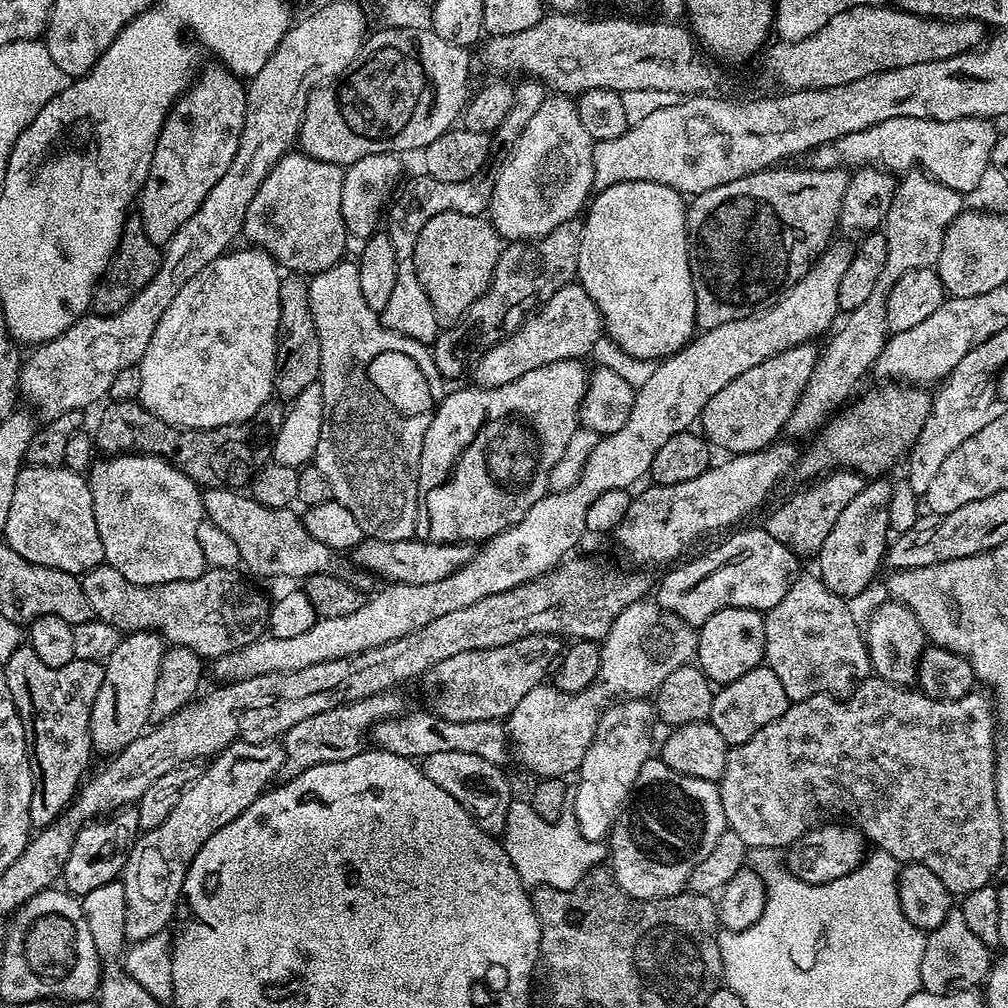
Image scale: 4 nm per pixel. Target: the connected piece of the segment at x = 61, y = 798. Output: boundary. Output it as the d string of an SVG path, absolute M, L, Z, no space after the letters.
M22 646L10 654L8 660L3 661L2 671L6 674L6 686L10 686L10 694L14 698L16 708L20 712L20 721L26 734L26 746L28 747L28 761L32 771L32 793L30 794L30 818L32 819L33 829L45 828L48 824L53 824L59 816L64 815L69 804L72 803L82 781L85 779L84 771L88 768L88 759L94 756L92 751L92 739L90 738L90 710L94 710L94 698L98 698L98 686L102 686L104 677L104 665L99 660L72 660L66 666L46 666L46 662L38 659L38 654L27 646Z

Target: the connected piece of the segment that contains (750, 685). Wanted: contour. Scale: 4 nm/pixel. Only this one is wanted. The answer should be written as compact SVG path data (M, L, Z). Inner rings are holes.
M767 666L750 670L734 682L715 689L710 706L708 720L722 734L722 738L730 746L735 746L754 738L762 726L782 718L789 706L786 690L782 690L782 682L778 682L778 674Z

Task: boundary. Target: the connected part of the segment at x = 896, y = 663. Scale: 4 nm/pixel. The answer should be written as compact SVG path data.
M888 598L868 616L868 624L863 629L864 643L868 645L870 668L875 675L889 684L908 686L917 679L920 657L924 655L926 637L914 610L902 606L898 601Z

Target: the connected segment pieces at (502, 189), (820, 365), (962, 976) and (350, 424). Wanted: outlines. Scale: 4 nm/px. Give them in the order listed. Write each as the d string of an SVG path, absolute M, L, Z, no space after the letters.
M564 94L545 95L542 106L538 106L534 118L526 122L522 138L518 138L512 151L503 157L504 165L492 180L492 201L488 203L487 215L498 235L508 242L531 242L550 234L554 226L577 219L585 211L593 191L593 143L590 134L586 134L586 126L582 126L575 99Z
M913 170L897 183L894 202L890 202L890 214L886 214L882 225L886 238L886 266L873 293L866 298L866 302L862 302L862 306L847 313L848 321L844 325L841 323L831 333L832 341L819 353L800 401L796 403L792 416L788 419L787 435L811 437L829 419L828 412L835 413L844 406L842 404L846 400L851 401L857 395L856 387L859 386L860 379L867 372L869 375L873 371L890 335L886 304L890 290L894 290L894 282L898 282L902 274L910 274L910 270L936 265L942 254L942 242L950 222L954 222L954 218L965 211L964 200L961 193L950 190L950 186L946 186L941 180L935 180L923 170Z
M952 910L945 921L936 929L927 933L922 954L922 974L920 987L934 994L957 992L963 988L976 988L990 971L990 950L966 926L959 910Z
M345 258L340 260L334 266L330 266L330 270L322 270L308 280L308 305L314 314L314 326L318 330L318 342L320 343L320 378L319 385L322 390L322 438L318 438L318 450L314 457L314 467L322 470L322 475L326 477L326 482L330 482L330 490L332 491L332 499L338 501L342 506L346 506L346 510L350 510L350 514L354 514L354 518L358 518L358 526L364 532L365 537L373 540L385 540L386 542L398 542L399 540L411 540L416 534L416 519L418 518L418 478L420 477L420 459L422 458L422 442L426 430L430 430L430 422L432 416L436 412L436 405L444 399L446 395L446 381L438 366L434 366L434 358L432 357L431 347L422 342L418 342L409 336L403 336L401 332L392 332L380 320L379 315L374 310L370 310L370 306L366 306L366 298L362 298L362 289L358 282L358 266L351 259Z

